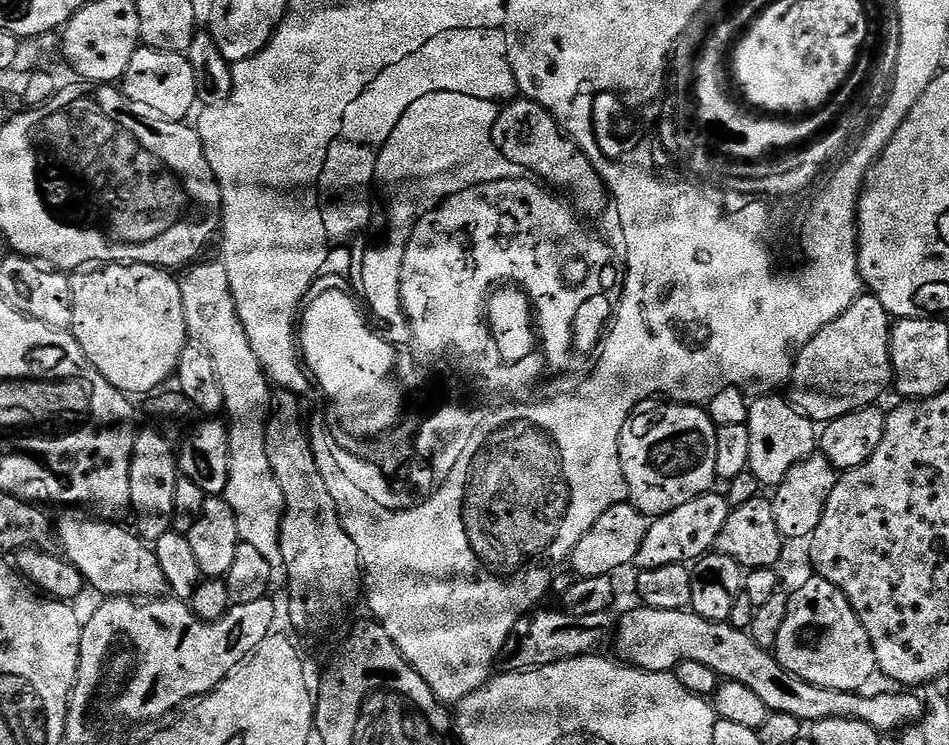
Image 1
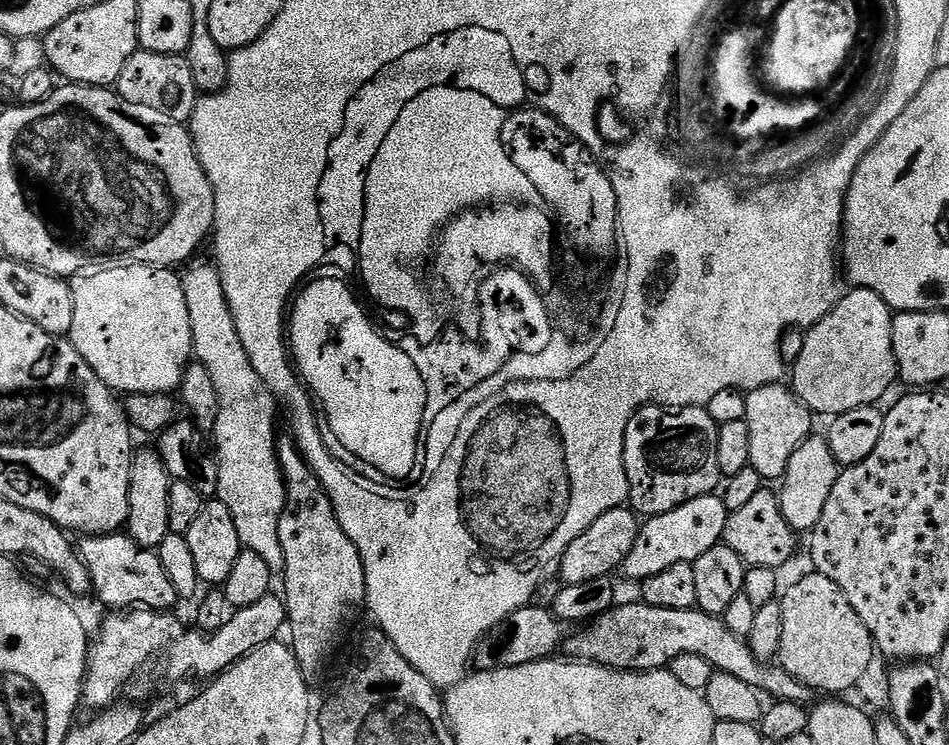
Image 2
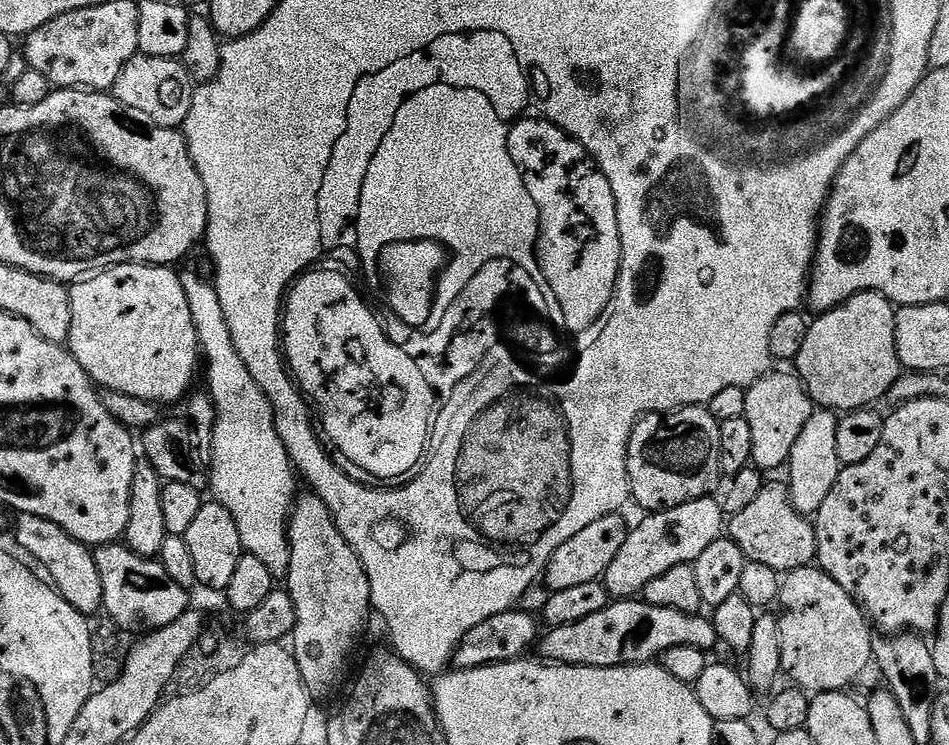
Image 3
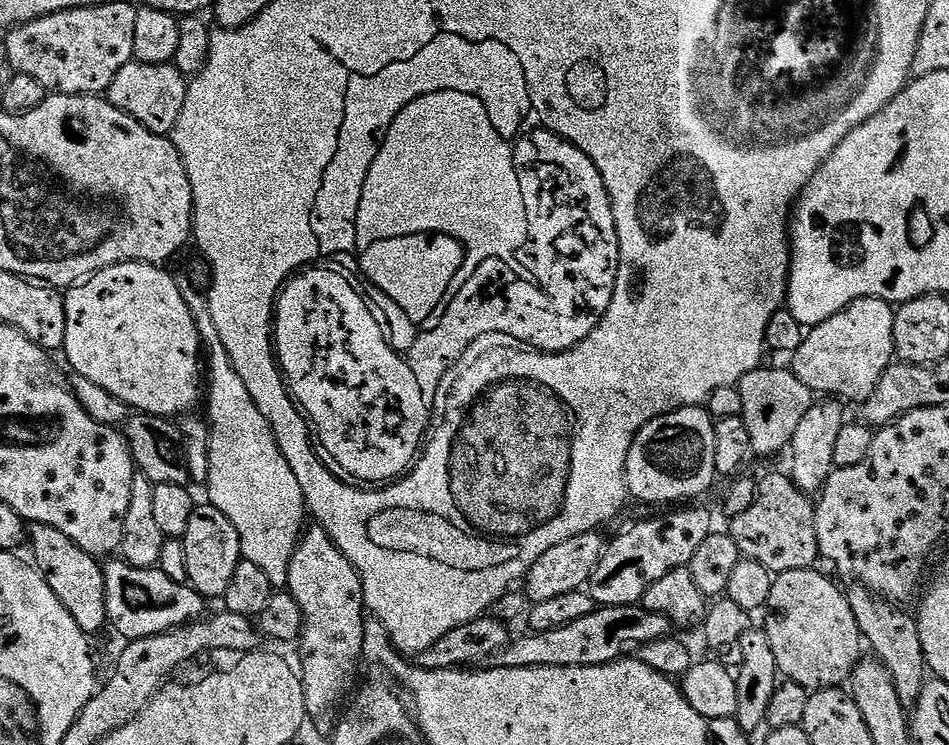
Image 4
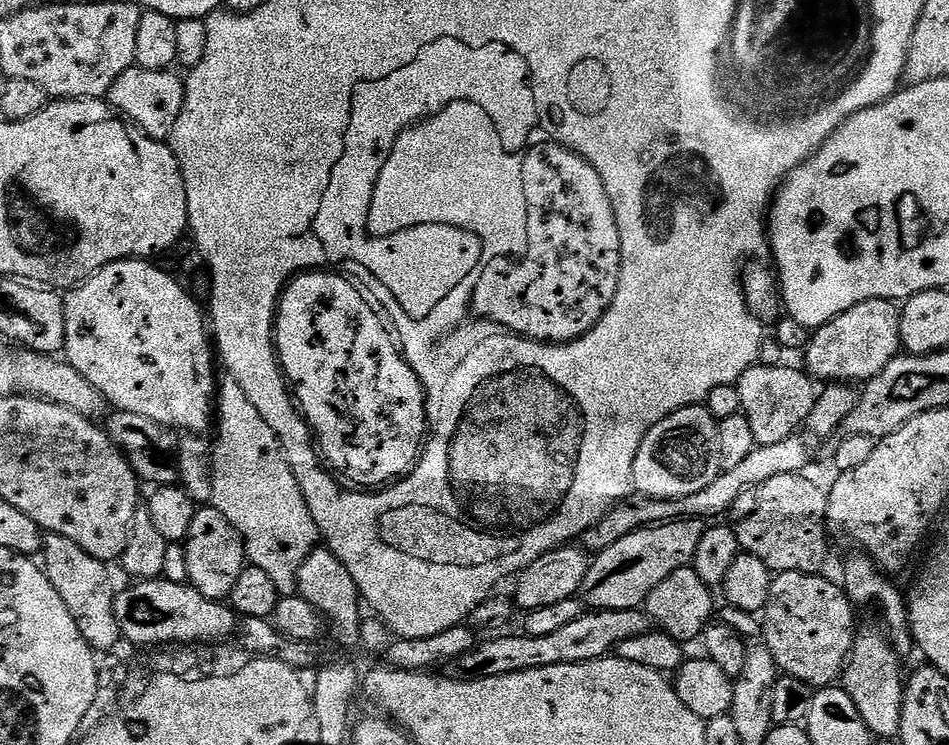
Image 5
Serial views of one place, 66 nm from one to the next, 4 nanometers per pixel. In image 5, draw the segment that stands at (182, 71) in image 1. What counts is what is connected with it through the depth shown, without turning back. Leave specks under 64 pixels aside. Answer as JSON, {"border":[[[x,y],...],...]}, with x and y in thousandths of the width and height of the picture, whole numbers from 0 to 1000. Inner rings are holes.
{"border":[[[142,89],[134,91],[116,115],[112,130],[113,138],[132,161],[138,164],[149,177],[158,185],[173,191],[180,184],[181,170],[188,164],[188,153],[192,150],[192,137],[194,136],[194,107],[184,102],[181,94],[154,94]]]}

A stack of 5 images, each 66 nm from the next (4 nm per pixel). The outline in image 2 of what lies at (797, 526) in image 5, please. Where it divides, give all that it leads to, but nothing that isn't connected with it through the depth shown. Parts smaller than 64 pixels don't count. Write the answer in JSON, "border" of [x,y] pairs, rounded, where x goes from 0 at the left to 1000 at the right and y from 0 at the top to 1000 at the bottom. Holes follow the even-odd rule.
{"border":[[[802,658],[795,663],[793,671],[782,685],[773,685],[767,689],[765,711],[761,729],[769,733],[778,749],[788,762],[816,762],[825,764],[825,757],[830,757],[835,752],[835,745],[839,741],[839,725],[841,717],[830,702],[828,695],[824,695],[822,683],[822,667],[817,659]]]}

